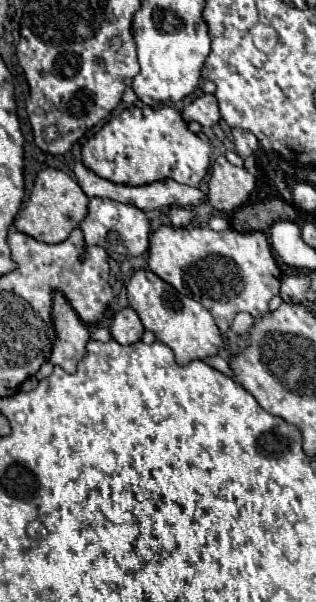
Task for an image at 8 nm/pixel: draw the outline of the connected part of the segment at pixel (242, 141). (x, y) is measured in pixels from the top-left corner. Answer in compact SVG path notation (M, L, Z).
M234 129L232 131L234 135L234 145L236 145L236 153L240 157L250 157L254 151L258 151L258 139L250 133L250 131L244 131L244 129Z

